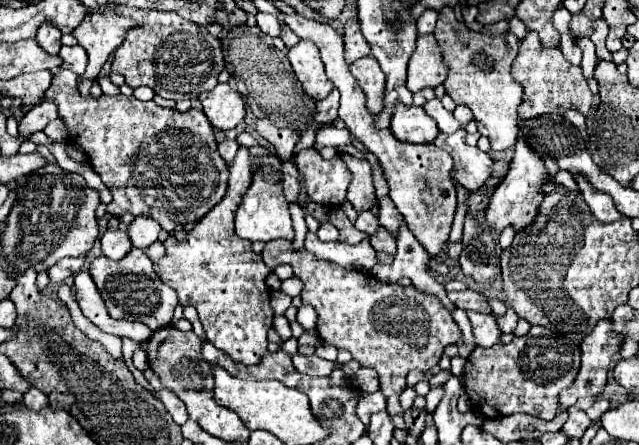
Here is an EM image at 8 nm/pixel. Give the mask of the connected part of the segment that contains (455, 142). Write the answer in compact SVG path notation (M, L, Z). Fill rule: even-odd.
M460 128L454 134L438 134L434 144L446 150L454 158L454 164L458 166L454 178L468 192L478 192L492 176L494 160L486 152L478 150L476 146L468 146L464 138L466 138L466 130Z

